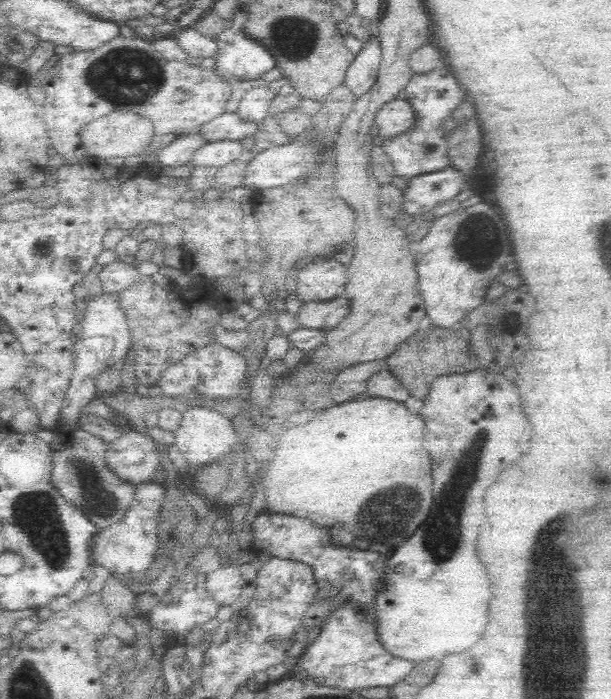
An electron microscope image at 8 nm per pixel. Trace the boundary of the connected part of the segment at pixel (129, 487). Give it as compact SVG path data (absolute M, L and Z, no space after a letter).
M78 423L56 424L52 431L54 441L49 445L53 459L52 485L68 503L83 511L96 525L96 530L119 523L134 501L137 486L125 482L108 469L105 457L109 443L81 430Z

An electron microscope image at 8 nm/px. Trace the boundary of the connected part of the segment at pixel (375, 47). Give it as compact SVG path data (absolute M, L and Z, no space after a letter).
M377 32L364 43L354 45L355 59L348 67L345 86L354 97L364 97L364 94L376 84L381 63L380 41Z

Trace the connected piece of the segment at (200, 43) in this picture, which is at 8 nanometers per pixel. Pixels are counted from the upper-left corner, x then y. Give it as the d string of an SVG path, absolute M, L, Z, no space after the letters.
M192 26L185 29L171 29L169 33L190 56L192 62L198 62L203 58L215 58L218 50L215 39L198 32Z

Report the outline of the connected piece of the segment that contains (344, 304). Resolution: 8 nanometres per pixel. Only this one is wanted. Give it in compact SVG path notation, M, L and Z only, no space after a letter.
M339 296L328 302L307 302L293 306L293 309L302 329L327 331L346 318L349 313L348 306L348 299Z

